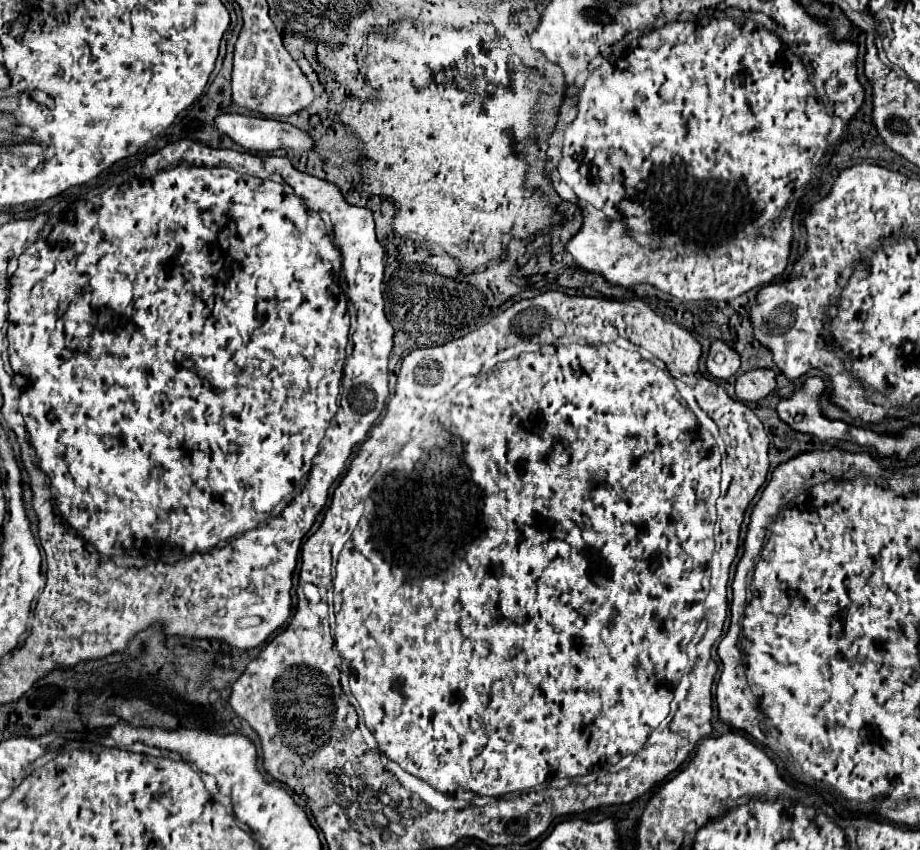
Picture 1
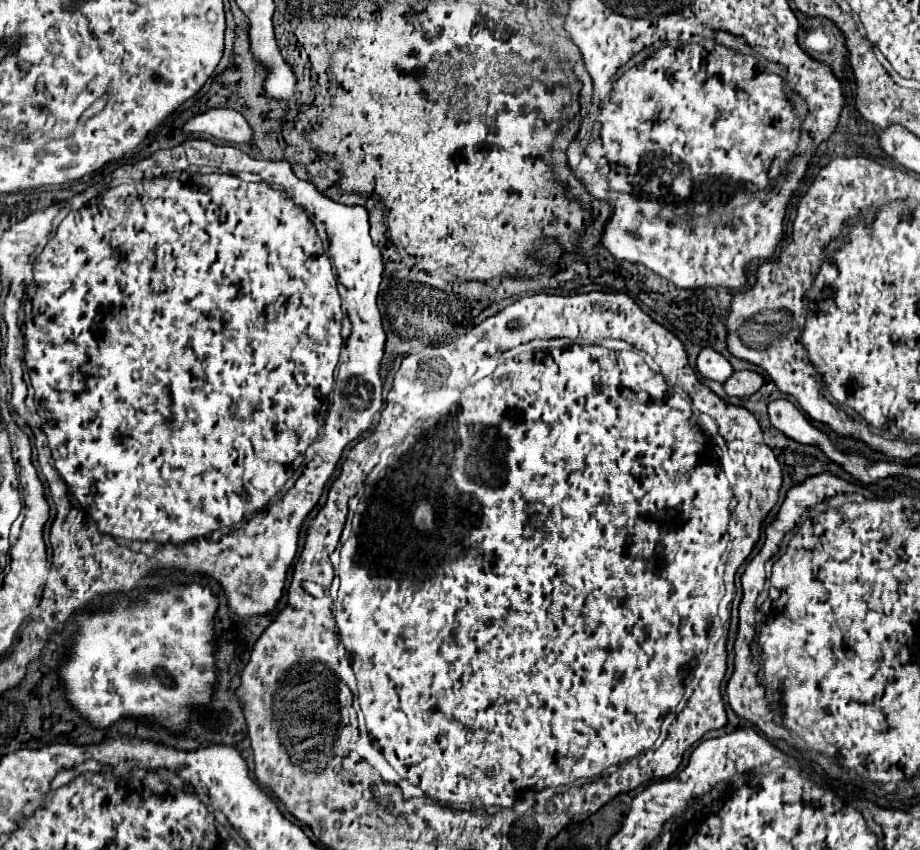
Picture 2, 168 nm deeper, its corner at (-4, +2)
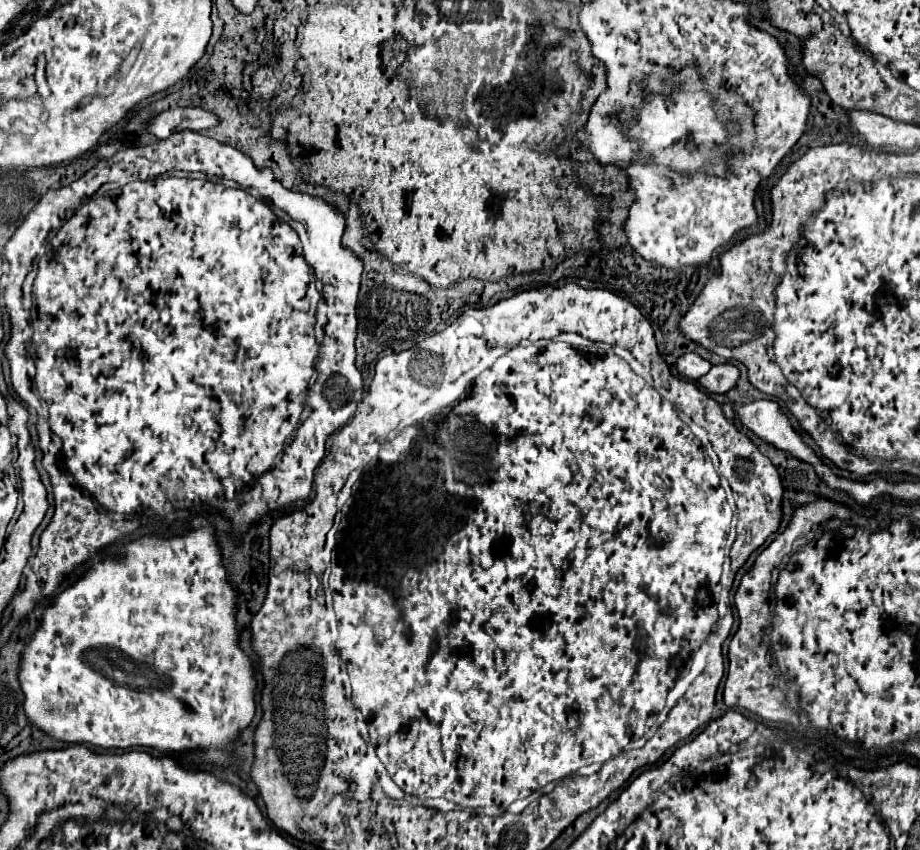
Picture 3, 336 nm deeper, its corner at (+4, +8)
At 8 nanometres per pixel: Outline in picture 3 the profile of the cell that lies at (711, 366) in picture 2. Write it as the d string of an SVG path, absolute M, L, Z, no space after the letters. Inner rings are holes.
M683 354L679 356L677 360L677 370L679 374L683 374L685 378L691 378L691 380L699 380L703 374L707 374L711 370L711 362L701 358L699 354Z

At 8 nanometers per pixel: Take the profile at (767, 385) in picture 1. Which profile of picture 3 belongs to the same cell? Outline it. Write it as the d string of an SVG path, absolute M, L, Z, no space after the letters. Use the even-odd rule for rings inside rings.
M717 364L713 366L703 378L699 378L699 384L713 394L727 394L731 388L735 388L739 380L739 368L733 364Z

